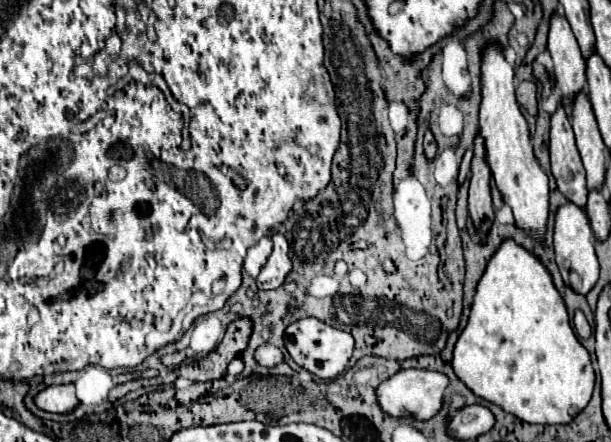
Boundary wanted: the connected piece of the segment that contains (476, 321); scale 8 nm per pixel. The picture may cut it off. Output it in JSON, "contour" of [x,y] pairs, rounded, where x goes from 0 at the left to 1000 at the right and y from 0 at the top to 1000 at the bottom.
{"contour":[[[825,541],[818,550],[782,636],[766,735],[743,785],[740,830],[782,898],[818,916],[861,957],[933,957],[962,916],[972,880],[966,799],[936,744],[926,686],[907,649],[900,613],[841,541]]]}

